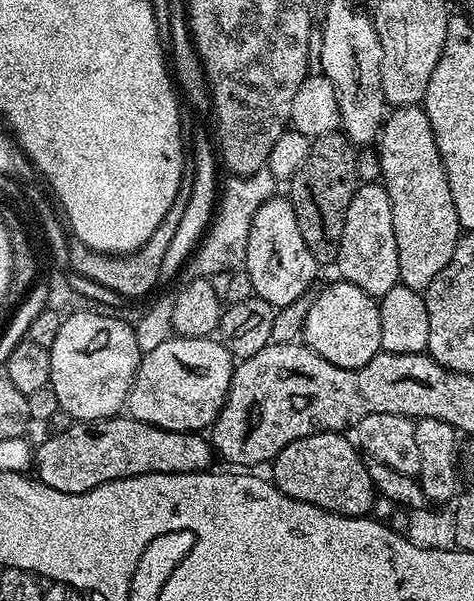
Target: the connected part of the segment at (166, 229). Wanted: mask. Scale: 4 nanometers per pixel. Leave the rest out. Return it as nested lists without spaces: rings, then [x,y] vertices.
[[[192,159],[185,160],[182,166],[180,189],[177,190],[176,198],[172,206],[164,215],[164,220],[156,227],[154,233],[140,249],[129,255],[105,255],[94,251],[83,243],[75,242],[68,251],[71,267],[80,275],[110,289],[124,297],[140,297],[150,292],[157,283],[161,282],[160,268],[164,263],[165,251],[168,250],[169,242],[173,240],[177,226],[184,217],[185,208],[188,206],[189,195],[192,194],[193,182],[196,169]]]

